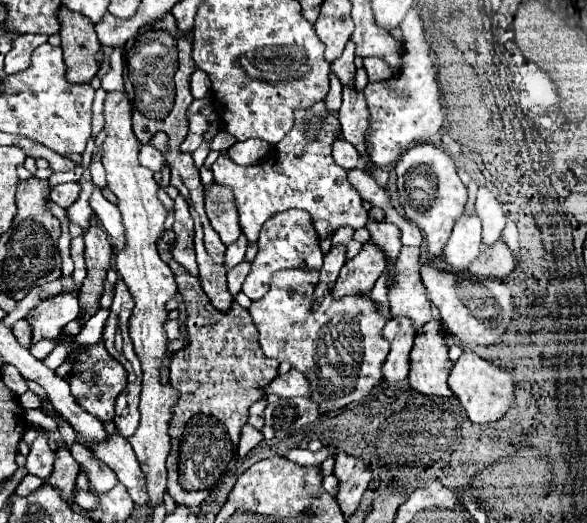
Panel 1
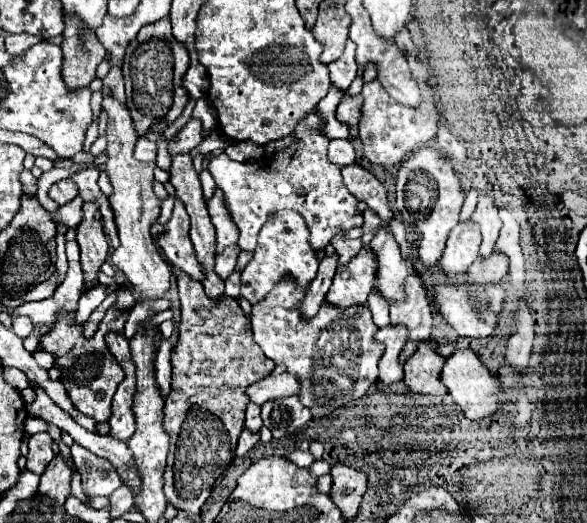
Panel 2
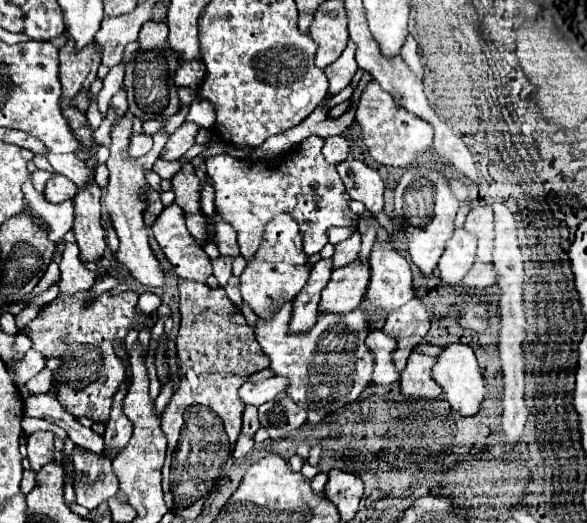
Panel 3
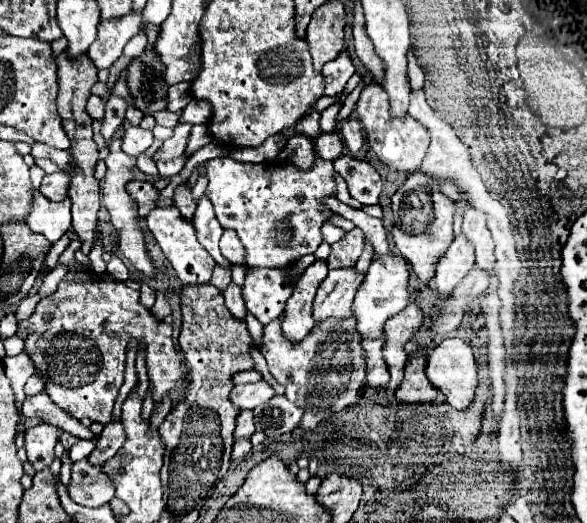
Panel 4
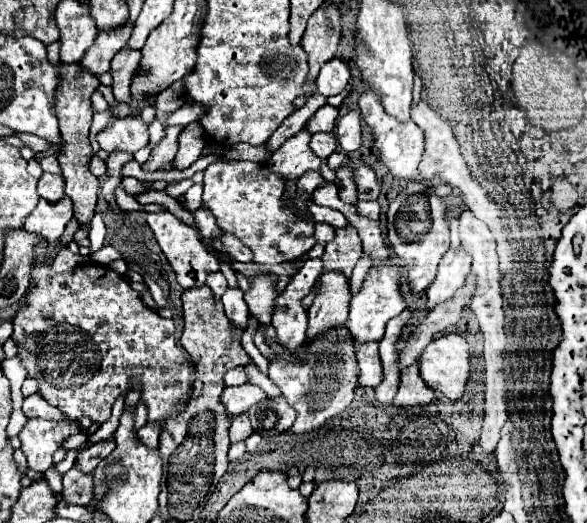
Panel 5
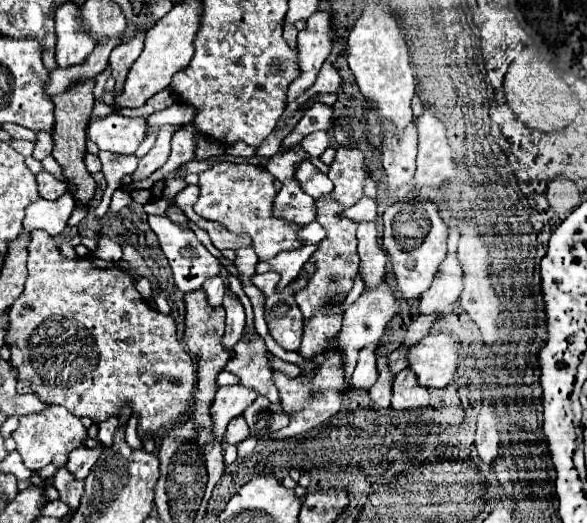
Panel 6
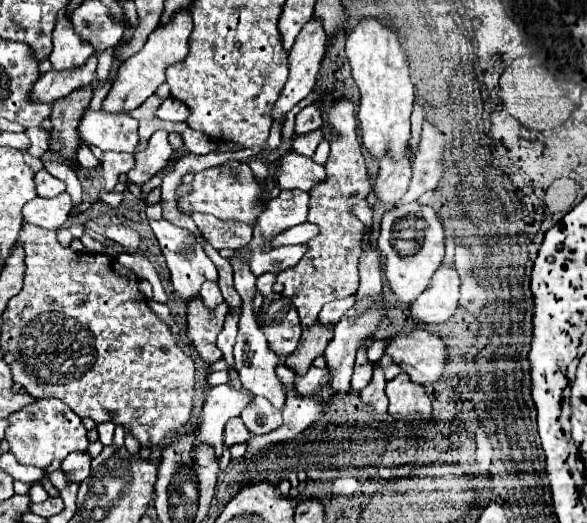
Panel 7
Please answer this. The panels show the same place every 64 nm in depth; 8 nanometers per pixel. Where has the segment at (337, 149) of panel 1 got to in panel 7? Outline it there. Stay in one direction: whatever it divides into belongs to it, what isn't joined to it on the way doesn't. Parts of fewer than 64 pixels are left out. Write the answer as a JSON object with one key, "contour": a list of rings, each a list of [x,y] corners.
{"contour":[[[314,130],[310,134],[302,134],[302,136],[294,138],[294,148],[292,150],[298,152],[298,154],[304,154],[304,156],[314,154],[316,148],[318,148],[318,144],[322,142],[322,138],[324,138],[322,130]]]}

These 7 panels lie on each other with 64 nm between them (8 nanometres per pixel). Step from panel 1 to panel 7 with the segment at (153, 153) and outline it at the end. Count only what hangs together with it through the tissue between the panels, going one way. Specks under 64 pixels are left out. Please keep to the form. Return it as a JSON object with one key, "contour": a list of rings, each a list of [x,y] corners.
{"contour":[[[88,110],[80,122],[80,136],[100,150],[134,152],[138,146],[138,120],[128,114]]]}

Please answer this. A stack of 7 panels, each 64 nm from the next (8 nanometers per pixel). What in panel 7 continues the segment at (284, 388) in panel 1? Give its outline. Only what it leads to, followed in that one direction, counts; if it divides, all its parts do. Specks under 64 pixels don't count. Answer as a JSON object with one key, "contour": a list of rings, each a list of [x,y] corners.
{"contour":[[[212,386],[206,392],[206,402],[198,418],[198,438],[214,446],[220,456],[224,450],[224,426],[230,418],[240,416],[240,412],[252,402],[250,392],[240,392],[234,386]]]}

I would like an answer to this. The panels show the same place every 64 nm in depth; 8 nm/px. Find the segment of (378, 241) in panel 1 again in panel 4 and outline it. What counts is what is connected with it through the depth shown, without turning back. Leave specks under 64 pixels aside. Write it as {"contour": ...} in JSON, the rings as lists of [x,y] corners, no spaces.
{"contour":[[[374,252],[372,256],[372,264],[366,272],[366,278],[356,294],[356,300],[354,300],[354,316],[358,320],[358,326],[356,330],[360,332],[362,338],[380,338],[384,334],[382,326],[384,322],[392,316],[392,314],[398,314],[404,306],[408,306],[410,302],[410,290],[408,290],[408,280],[410,280],[410,264],[402,258],[402,256],[396,256],[392,252],[388,254],[378,254]]]}

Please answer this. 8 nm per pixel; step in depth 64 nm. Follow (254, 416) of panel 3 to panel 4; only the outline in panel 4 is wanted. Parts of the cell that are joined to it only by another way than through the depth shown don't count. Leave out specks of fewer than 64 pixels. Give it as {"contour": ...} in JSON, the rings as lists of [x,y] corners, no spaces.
{"contour":[[[242,410],[240,418],[238,418],[238,426],[236,426],[234,438],[250,438],[254,432],[256,432],[256,426],[254,426],[252,410]]]}

